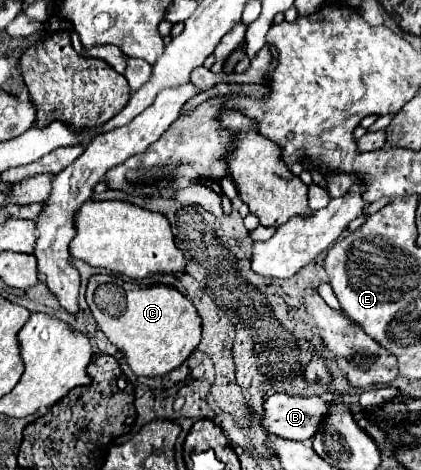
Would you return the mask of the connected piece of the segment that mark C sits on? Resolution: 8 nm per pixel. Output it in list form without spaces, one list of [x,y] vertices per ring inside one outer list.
[[[93,275],[87,305],[105,337],[125,355],[135,375],[159,377],[181,365],[201,339],[201,317],[193,303],[171,285],[141,287],[113,275]]]

